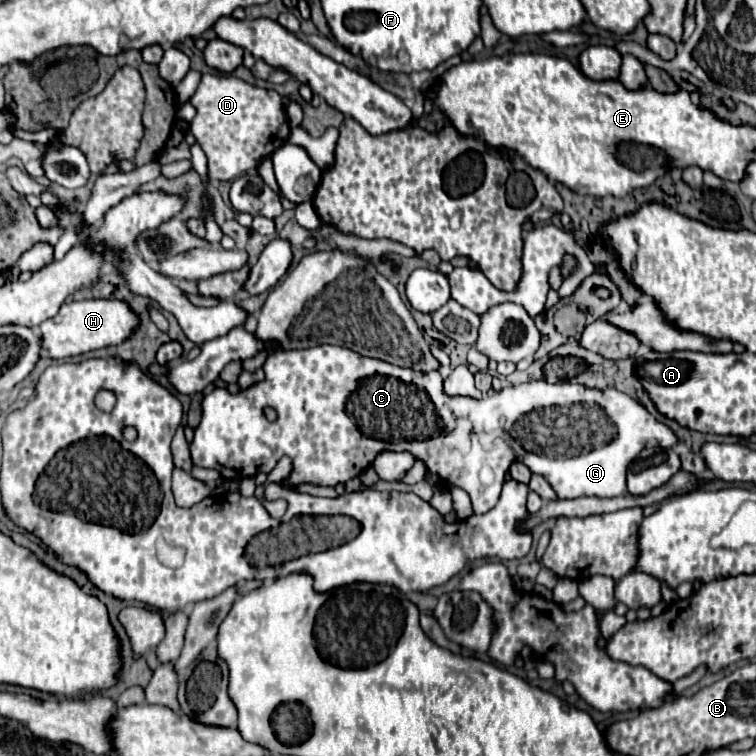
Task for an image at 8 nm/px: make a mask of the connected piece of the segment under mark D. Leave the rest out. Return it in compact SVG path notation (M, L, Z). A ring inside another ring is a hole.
M202 75L198 91L190 99L196 107L196 117L190 123L192 135L208 157L210 179L230 181L240 173L256 169L260 159L274 153L288 141L290 127L286 113L282 111L282 97L276 91L252 87L232 75ZM284 121L284 125L282 125Z

